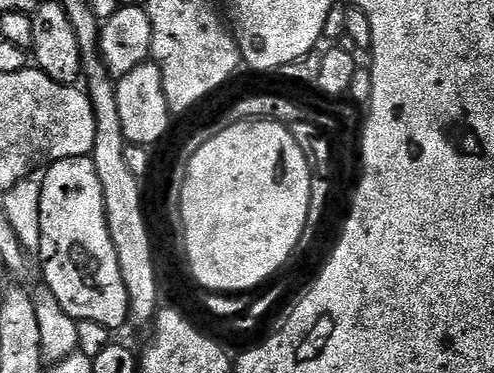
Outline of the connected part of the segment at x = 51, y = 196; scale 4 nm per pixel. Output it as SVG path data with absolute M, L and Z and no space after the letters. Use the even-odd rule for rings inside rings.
M90 156L55 161L46 166L39 187L40 235L37 250L43 264L46 292L55 297L65 315L71 316L75 322L101 323L101 327L118 331L123 324L128 324L131 308L125 279L121 279L121 263L117 263L117 247L113 247L113 239L109 235L101 181L97 179L95 164Z

